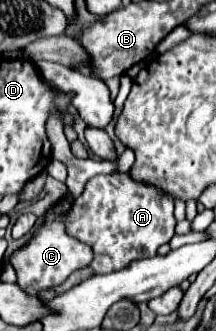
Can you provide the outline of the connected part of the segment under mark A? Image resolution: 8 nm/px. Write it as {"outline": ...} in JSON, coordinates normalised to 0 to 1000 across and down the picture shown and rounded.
{"outline":[[[556,523],[556,529],[444,529],[398,553],[389,583],[333,613],[315,637],[315,698],[324,710],[380,722],[407,734],[435,758],[435,795],[417,807],[463,831],[565,819],[593,807],[620,782],[676,782],[694,770],[722,770],[731,746],[778,734],[806,710],[815,662],[806,662],[806,601],[741,577],[713,559],[620,547],[602,523]]]}

